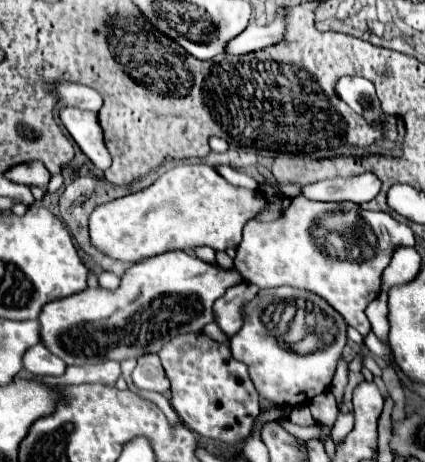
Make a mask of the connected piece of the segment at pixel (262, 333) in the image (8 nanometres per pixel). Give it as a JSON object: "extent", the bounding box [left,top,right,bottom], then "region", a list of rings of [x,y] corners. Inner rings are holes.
{"extent":[230,289,346,407],"region":[[[260,289],[256,293],[256,297],[244,305],[244,325],[230,339],[230,349],[234,349],[234,359],[244,361],[248,365],[250,379],[254,381],[254,387],[262,399],[270,401],[276,407],[308,405],[316,395],[326,393],[332,383],[336,363],[346,345],[346,323],[338,313],[334,313],[328,305],[324,305],[326,309],[322,309],[322,311],[326,311],[326,315],[332,315],[332,319],[336,321],[336,327],[338,327],[334,341],[328,347],[318,349],[314,353],[306,353],[306,355],[298,355],[290,349],[284,349],[278,345],[274,336],[270,336],[270,332],[261,321],[262,307],[270,305],[276,297],[280,297],[280,293],[282,293],[280,289]]]}

